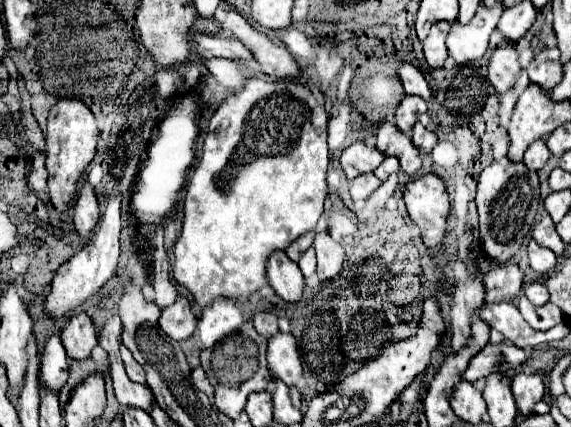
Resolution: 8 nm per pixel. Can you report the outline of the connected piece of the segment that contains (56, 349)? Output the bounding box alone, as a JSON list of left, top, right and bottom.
[41,330,69,392]

